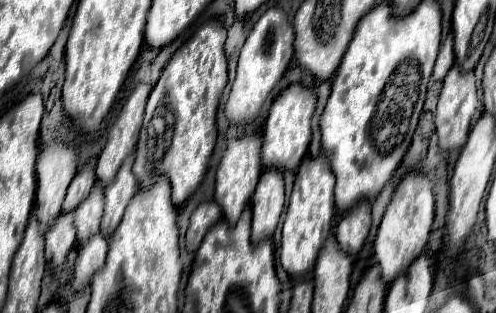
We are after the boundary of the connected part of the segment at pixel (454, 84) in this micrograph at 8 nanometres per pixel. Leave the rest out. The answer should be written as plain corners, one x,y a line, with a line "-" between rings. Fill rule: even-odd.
454,65
442,85
442,93
438,97
438,107
436,107
436,133
438,133
438,145
444,153
452,151
452,149
460,149
466,139
468,139
468,129
470,129
470,121
472,115
476,111
476,103
478,103
478,93
476,93
476,79
474,73
470,71
462,71
458,65

